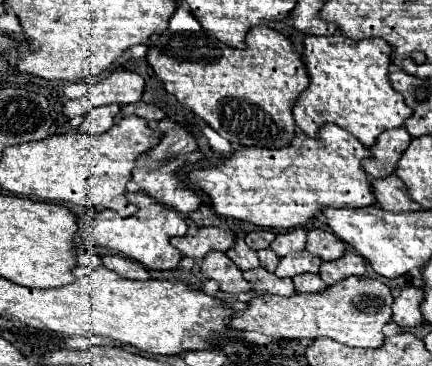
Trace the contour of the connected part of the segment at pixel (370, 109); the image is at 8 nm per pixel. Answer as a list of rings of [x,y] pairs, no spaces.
[[[343,34],[333,36],[307,36],[303,46],[303,64],[309,74],[309,86],[299,94],[293,104],[293,118],[297,126],[305,134],[315,134],[323,122],[333,122],[343,130],[351,132],[363,146],[373,146],[377,136],[387,128],[399,128],[405,118],[411,116],[409,106],[403,102],[403,96],[397,94],[389,84],[389,52],[391,46],[383,38],[365,38],[365,40],[351,40]]]

